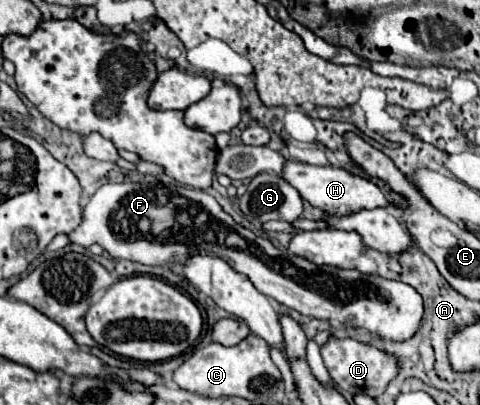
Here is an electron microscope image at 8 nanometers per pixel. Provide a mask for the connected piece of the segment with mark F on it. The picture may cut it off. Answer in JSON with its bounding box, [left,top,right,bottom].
[68,182,422,340]

